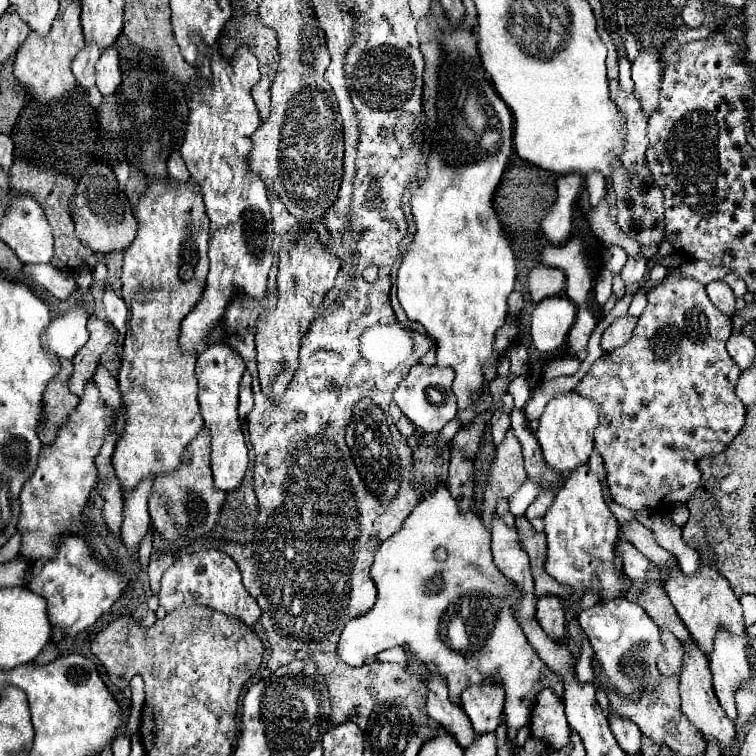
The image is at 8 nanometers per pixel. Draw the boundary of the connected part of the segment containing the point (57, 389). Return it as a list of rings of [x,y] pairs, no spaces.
[[[62,360],[60,372],[44,390],[44,410],[38,424],[38,438],[42,444],[50,444],[56,438],[58,426],[68,418],[68,414],[78,406],[78,396],[68,390],[68,378],[72,374],[72,362]]]

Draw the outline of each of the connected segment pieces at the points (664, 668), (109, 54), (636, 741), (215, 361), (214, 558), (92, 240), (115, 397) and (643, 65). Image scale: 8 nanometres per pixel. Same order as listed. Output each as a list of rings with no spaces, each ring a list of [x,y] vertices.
[[[660,630],[660,638],[664,644],[664,652],[658,658],[658,670],[664,676],[678,674],[682,666],[682,642],[668,630]]]
[[[108,48],[100,54],[96,64],[96,86],[102,96],[114,94],[120,84],[120,66],[118,66],[118,52],[116,48]]]
[[[608,714],[608,722],[610,722],[612,734],[616,736],[620,748],[626,750],[626,754],[640,752],[640,730],[632,720],[628,720],[624,716]]]
[[[226,342],[210,344],[206,350],[198,354],[198,362],[196,362],[196,378],[200,386],[198,402],[200,402],[204,424],[210,428],[212,434],[214,486],[218,486],[224,492],[234,490],[242,482],[248,468],[248,448],[238,420],[238,384],[244,370],[246,366],[240,354],[234,348],[230,348]]]
[[[216,548],[186,554],[164,572],[162,588],[160,588],[160,604],[166,608],[166,612],[180,606],[186,596],[194,596],[198,602],[204,602],[218,612],[224,612],[226,616],[236,616],[248,626],[254,626],[260,618],[260,606],[242,586],[242,578],[236,562],[228,554]]]
[[[92,162],[88,172],[78,182],[78,188],[70,202],[72,220],[76,224],[76,236],[82,244],[90,246],[96,254],[108,254],[112,250],[126,250],[137,233],[137,222],[132,216],[132,206],[118,186],[112,170],[102,162]]]
[[[104,362],[98,364],[98,368],[94,372],[94,380],[98,382],[98,388],[100,388],[102,398],[106,400],[106,404],[110,408],[114,408],[114,420],[116,420],[116,414],[118,414],[118,408],[120,408],[120,392],[118,392],[116,378],[108,372],[108,368],[104,366]]]
[[[642,48],[638,58],[632,62],[632,80],[642,102],[646,114],[652,114],[658,106],[658,90],[660,90],[660,60],[652,48]]]

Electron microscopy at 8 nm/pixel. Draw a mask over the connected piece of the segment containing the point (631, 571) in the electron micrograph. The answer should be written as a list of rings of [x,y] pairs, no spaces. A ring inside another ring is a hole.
[[[618,542],[616,544],[616,554],[622,558],[622,564],[624,564],[624,574],[632,580],[632,582],[638,582],[638,580],[644,580],[646,578],[646,572],[650,568],[650,560],[640,552],[636,550],[632,544],[628,542]]]

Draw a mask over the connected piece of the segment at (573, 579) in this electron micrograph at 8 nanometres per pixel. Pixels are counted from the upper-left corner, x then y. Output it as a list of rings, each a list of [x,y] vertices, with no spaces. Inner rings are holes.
[[[582,464],[570,472],[564,484],[558,488],[552,506],[544,516],[548,554],[546,570],[560,584],[568,584],[574,590],[598,590],[602,600],[620,596],[624,576],[614,570],[614,544],[618,542],[618,520],[608,510],[602,496],[598,474],[588,464]]]

